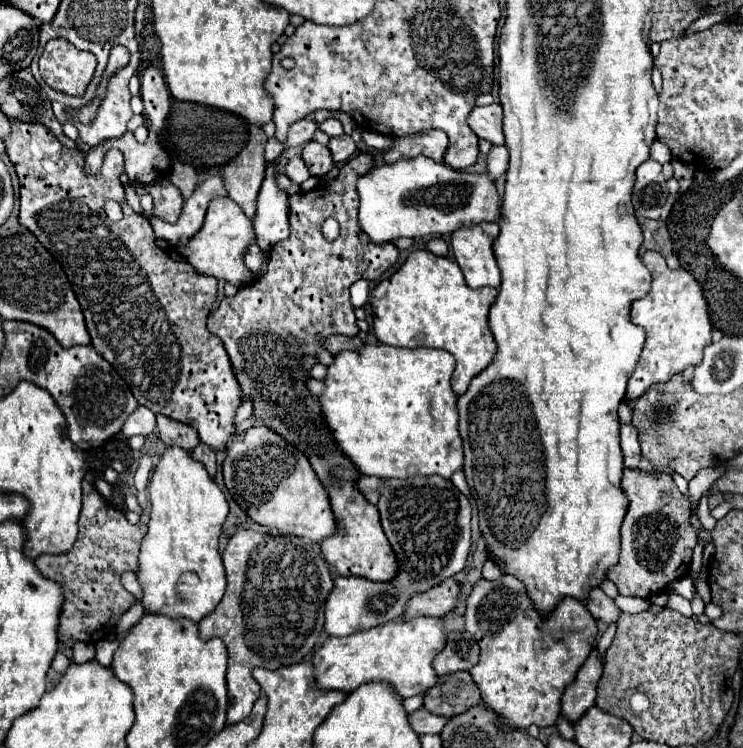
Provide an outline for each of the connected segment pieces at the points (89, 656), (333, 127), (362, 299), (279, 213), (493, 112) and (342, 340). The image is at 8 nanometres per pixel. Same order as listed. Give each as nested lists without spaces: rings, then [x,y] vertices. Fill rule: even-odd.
[[[77,642],[73,646],[73,662],[85,663],[95,658],[95,647],[92,643]]]
[[[334,117],[322,121],[322,123],[320,123],[320,131],[324,131],[324,133],[330,135],[330,137],[336,137],[336,135],[342,135],[342,133],[344,133],[342,123],[340,123],[338,119],[334,119]]]
[[[366,279],[356,281],[350,287],[350,295],[352,295],[352,305],[354,307],[364,307],[364,303],[368,301],[368,291],[370,291],[370,283]]]
[[[270,163],[258,195],[256,215],[252,219],[262,251],[270,251],[274,243],[284,241],[290,235],[290,201],[288,193],[280,189],[276,175],[278,163]]]
[[[492,103],[486,107],[474,107],[468,117],[468,125],[478,137],[488,139],[492,145],[504,145],[500,103]]]
[[[332,335],[326,343],[324,343],[324,347],[332,353],[332,355],[336,355],[336,353],[340,353],[340,351],[344,351],[344,349],[358,349],[358,347],[362,347],[364,343],[362,343],[362,339],[360,337],[344,337],[344,335]]]

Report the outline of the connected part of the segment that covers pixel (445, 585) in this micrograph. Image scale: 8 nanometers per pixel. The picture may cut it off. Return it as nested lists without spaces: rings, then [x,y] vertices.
[[[452,577],[436,585],[436,589],[430,589],[426,593],[412,597],[412,601],[408,601],[408,607],[402,619],[412,619],[416,615],[444,617],[448,611],[456,607],[458,597],[460,597],[460,583]]]

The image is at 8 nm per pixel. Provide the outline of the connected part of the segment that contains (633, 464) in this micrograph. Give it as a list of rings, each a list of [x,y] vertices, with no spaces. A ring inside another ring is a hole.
[[[622,423],[620,427],[622,433],[622,455],[624,455],[624,465],[630,469],[636,469],[640,465],[640,441],[638,441],[638,431],[632,423]]]

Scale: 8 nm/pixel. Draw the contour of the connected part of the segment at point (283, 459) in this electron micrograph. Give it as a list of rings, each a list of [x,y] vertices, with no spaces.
[[[264,425],[250,427],[226,451],[222,463],[224,483],[234,501],[260,525],[278,529],[286,535],[298,535],[312,541],[322,541],[334,535],[336,521],[330,509],[328,495],[312,471],[308,459],[278,433]]]

